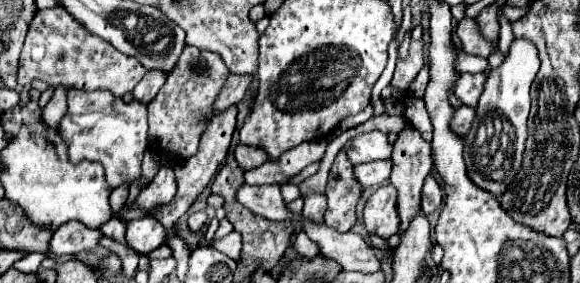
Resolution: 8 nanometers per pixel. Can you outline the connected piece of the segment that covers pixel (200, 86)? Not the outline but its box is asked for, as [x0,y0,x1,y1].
[147,47,229,161]

